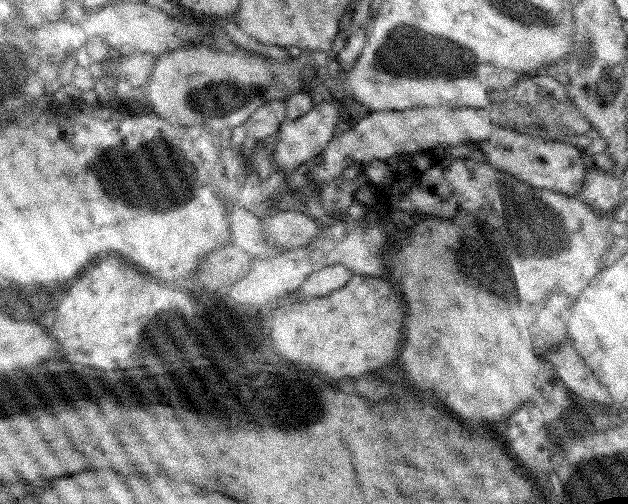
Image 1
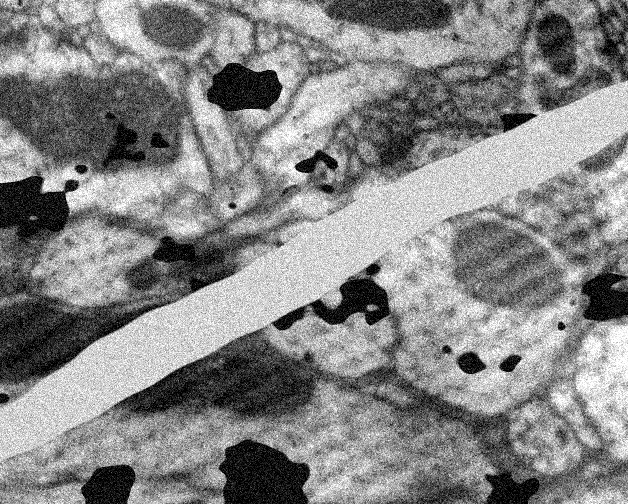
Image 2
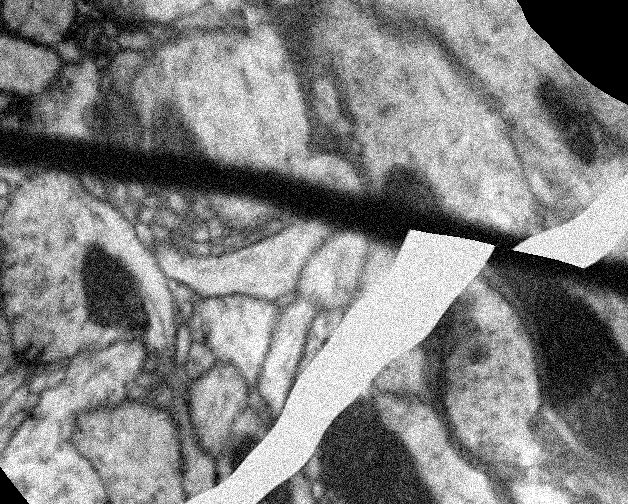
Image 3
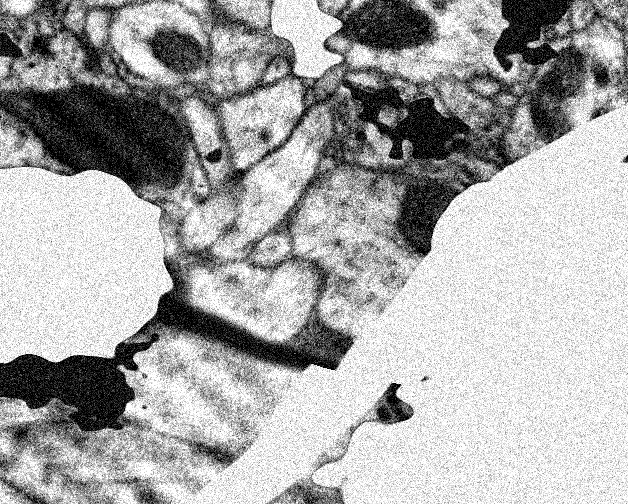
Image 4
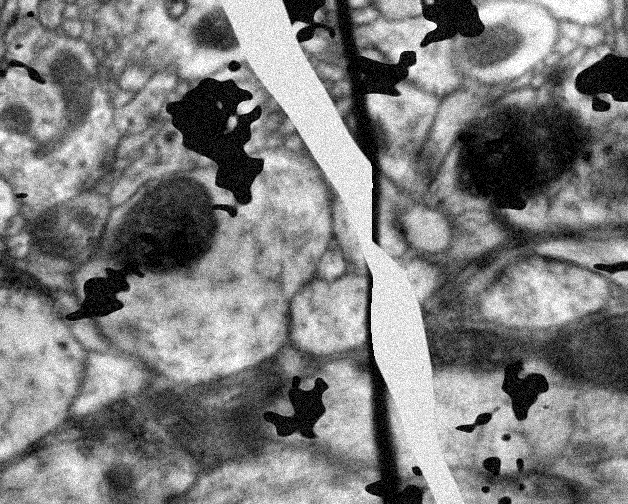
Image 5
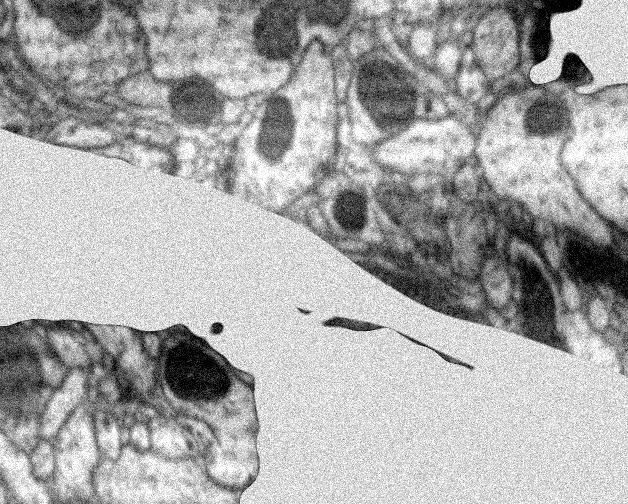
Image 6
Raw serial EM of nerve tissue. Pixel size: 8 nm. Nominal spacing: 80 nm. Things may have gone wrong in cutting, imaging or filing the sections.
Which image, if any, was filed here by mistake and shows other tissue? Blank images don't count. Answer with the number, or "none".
6

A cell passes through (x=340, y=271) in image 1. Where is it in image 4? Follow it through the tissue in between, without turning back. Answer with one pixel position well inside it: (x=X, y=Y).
(x=272, y=250)

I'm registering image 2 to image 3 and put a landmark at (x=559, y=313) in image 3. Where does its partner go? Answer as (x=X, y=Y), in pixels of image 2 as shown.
(x=80, y=339)

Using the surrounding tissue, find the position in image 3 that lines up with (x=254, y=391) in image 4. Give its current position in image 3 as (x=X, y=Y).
(x=444, y=123)

